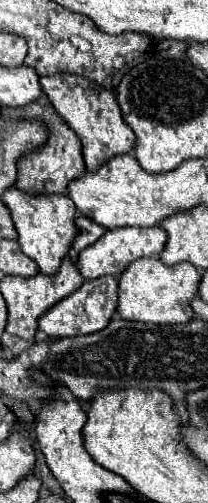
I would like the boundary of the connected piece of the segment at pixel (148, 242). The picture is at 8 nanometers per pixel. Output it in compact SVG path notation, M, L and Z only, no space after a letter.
M118 227L106 231L94 245L86 247L78 259L78 271L84 279L98 279L104 275L120 277L120 273L140 257L158 257L166 245L166 231L162 227Z

